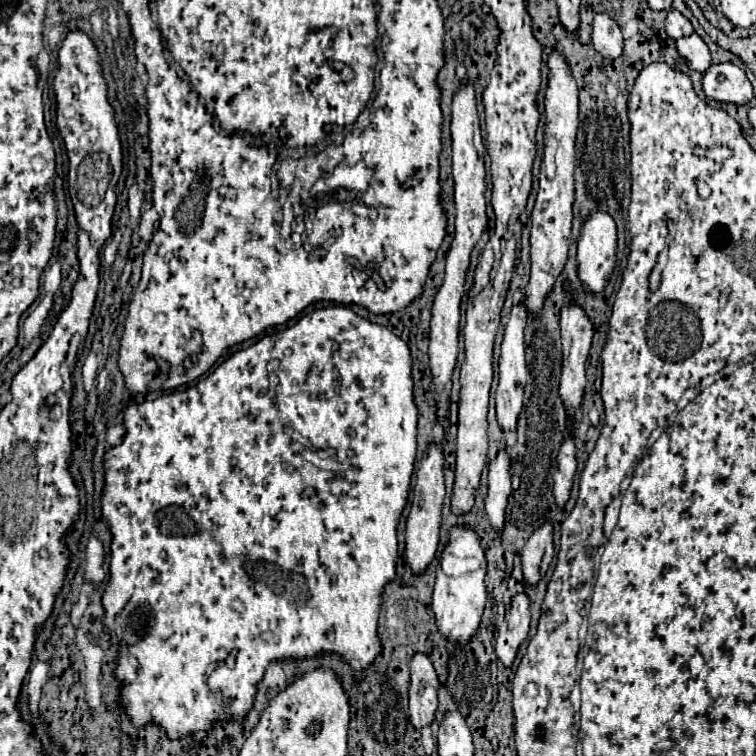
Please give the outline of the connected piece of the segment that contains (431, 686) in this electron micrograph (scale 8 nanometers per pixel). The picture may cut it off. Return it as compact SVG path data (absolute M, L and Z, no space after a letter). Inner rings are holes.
M424 653L412 659L412 685L410 685L410 723L416 729L432 725L438 709L438 675Z

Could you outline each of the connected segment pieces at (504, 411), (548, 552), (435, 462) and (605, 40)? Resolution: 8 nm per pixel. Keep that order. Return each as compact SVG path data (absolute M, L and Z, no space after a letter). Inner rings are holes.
M522 299L516 307L512 307L510 321L506 325L504 341L502 341L502 353L500 353L500 367L498 367L498 389L496 389L496 417L502 431L516 431L516 421L522 411L524 401L524 385L528 377L526 361L524 361L524 327L526 327L526 309L522 305Z
M544 523L540 529L532 533L532 537L526 541L522 549L522 573L524 573L526 585L534 587L540 583L540 579L548 571L552 557L554 557L552 525Z
M430 445L422 459L422 467L416 473L416 485L414 485L414 501L410 507L410 515L406 519L406 559L414 575L420 575L426 571L426 567L432 563L436 549L438 549L438 529L440 529L440 511L444 501L444 455L442 449L436 445Z
M598 13L592 23L594 49L604 59L616 59L622 55L622 31L614 19L606 13Z

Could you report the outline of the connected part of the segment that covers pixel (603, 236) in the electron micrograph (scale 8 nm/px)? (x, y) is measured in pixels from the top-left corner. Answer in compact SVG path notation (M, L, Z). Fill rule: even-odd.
M596 211L582 227L582 235L578 241L578 277L588 293L602 293L608 285L614 265L616 265L616 223L608 213Z

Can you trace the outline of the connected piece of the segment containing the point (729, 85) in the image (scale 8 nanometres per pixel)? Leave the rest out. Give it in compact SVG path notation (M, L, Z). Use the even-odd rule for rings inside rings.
M718 63L710 65L704 73L704 93L708 99L746 105L754 97L752 83L748 81L746 73L734 63Z

